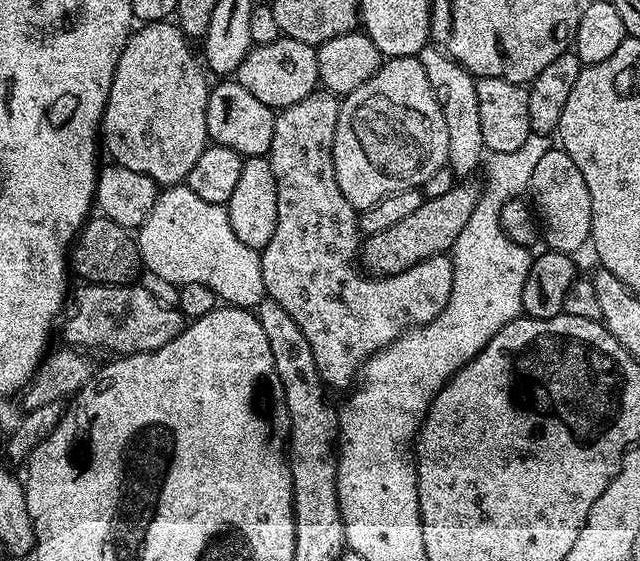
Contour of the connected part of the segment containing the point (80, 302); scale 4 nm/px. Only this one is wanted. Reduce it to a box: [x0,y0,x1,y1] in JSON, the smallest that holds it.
[61,283,185,356]

